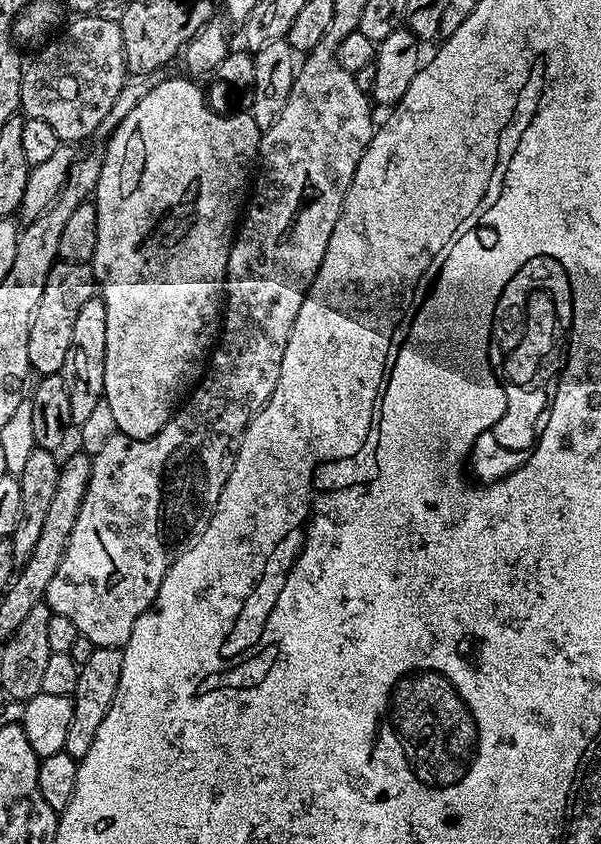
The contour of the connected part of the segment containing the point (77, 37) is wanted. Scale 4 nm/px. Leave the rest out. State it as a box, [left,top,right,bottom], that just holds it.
[20,14,130,142]

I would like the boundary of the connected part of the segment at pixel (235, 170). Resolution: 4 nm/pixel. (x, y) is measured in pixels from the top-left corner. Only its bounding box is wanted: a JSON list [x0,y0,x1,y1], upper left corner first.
[90,80,260,440]

